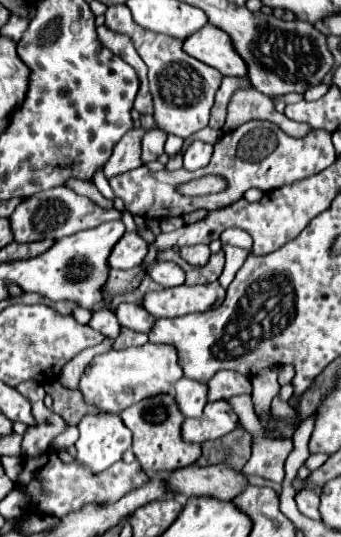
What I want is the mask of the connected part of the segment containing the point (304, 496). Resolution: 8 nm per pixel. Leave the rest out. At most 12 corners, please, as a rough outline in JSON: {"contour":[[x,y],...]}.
{"contour":[[312,491],[296,495],[298,511],[314,519],[322,519],[318,511],[318,495]]}

